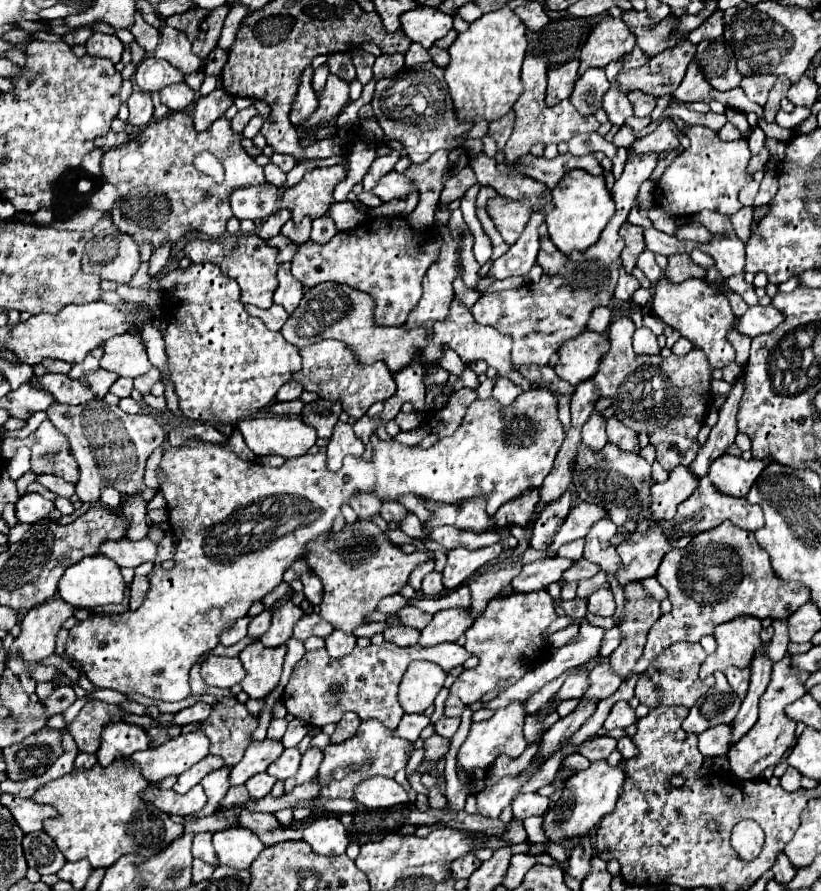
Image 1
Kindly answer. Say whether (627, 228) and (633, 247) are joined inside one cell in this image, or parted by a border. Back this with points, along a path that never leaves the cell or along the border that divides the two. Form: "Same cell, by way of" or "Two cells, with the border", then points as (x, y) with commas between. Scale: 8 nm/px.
Same cell, by way of (633, 237)

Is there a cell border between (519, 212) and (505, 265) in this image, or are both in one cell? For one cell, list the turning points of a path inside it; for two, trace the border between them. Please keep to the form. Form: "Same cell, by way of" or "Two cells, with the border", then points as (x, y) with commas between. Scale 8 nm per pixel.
Two cells, with the border (510, 246), (513, 246), (520, 239), (520, 236), (523, 234), (524, 228), (526, 227), (526, 224), (528, 223), (530, 216), (532, 215), (533, 209)

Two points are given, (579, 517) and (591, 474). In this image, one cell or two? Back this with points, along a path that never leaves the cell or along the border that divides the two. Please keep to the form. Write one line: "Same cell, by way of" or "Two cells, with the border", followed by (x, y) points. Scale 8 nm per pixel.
Two cells, with the border (578, 502), (582, 501), (590, 504), (596, 503), (597, 505), (602, 505), (608, 511), (609, 519)

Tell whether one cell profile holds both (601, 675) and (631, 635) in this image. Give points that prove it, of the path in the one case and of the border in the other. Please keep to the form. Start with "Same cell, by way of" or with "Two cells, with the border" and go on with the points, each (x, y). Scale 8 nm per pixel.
Two cells, with the border (610, 657), (611, 669), (615, 673), (618, 673), (619, 677), (622, 677), (623, 679)

